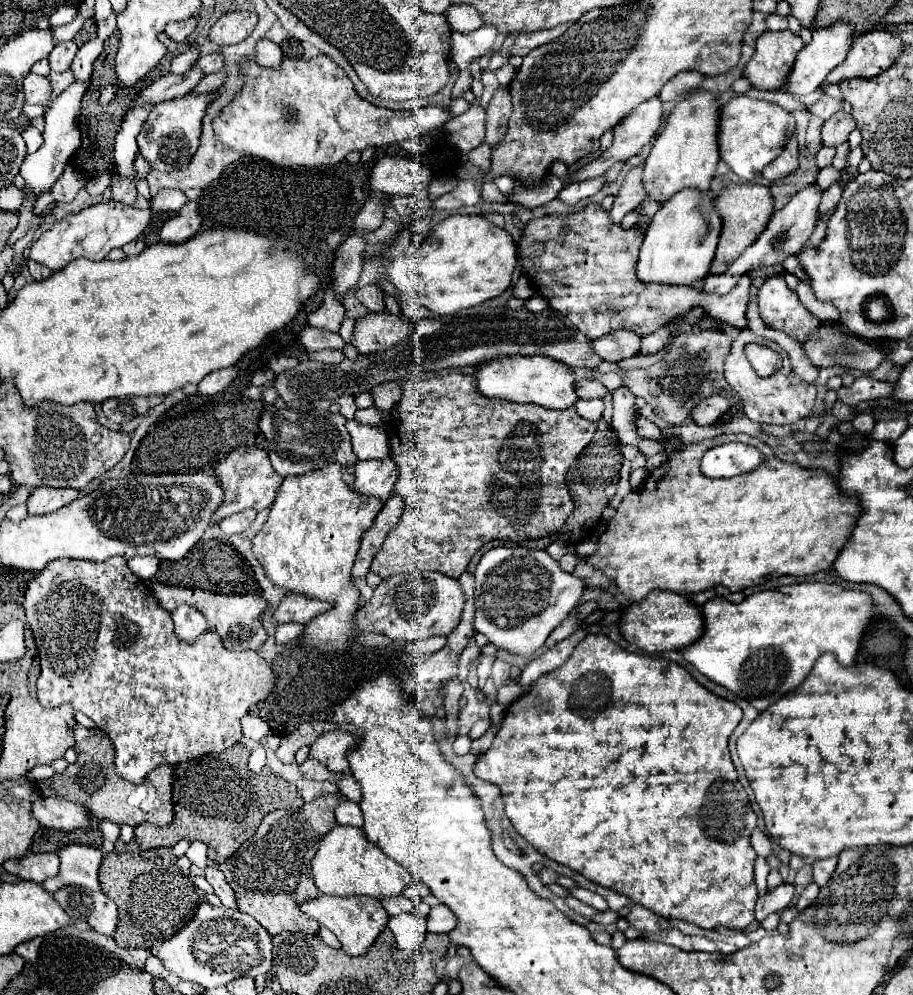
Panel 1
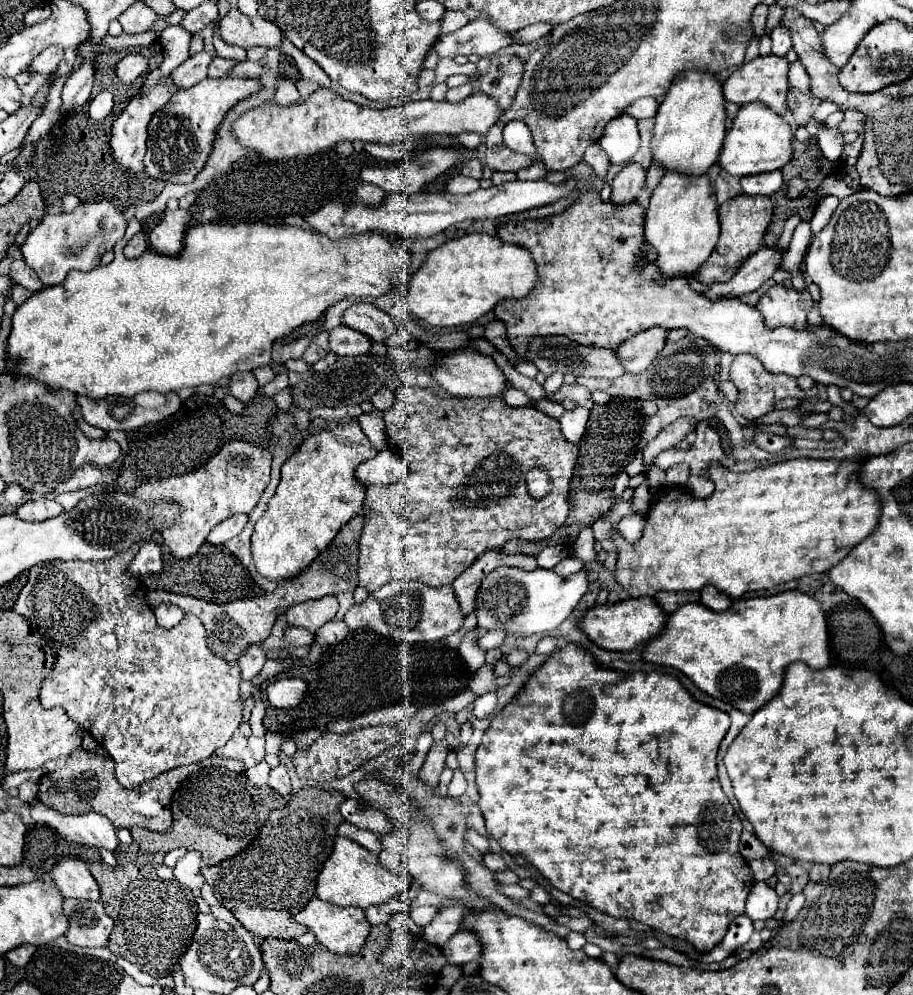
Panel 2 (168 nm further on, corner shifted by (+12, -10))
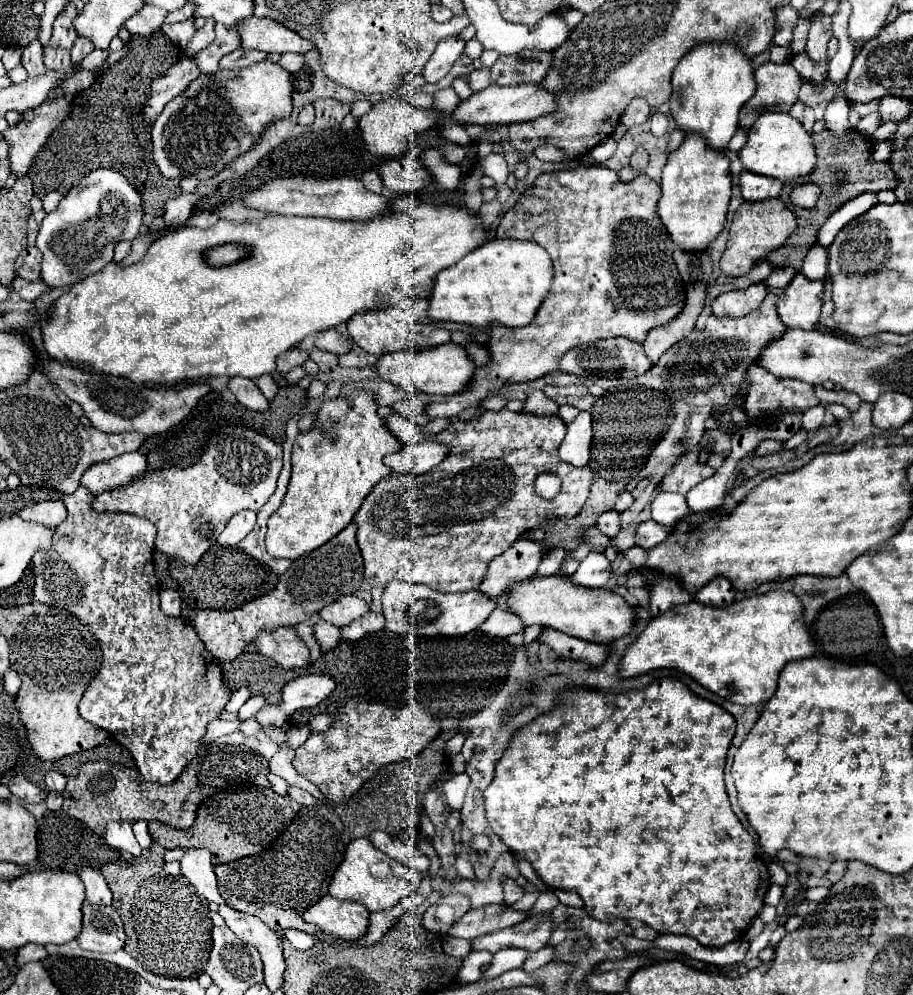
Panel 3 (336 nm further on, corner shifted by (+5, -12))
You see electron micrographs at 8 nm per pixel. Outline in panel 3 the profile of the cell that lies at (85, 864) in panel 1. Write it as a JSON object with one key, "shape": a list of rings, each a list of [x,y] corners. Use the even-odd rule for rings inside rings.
{"shape":[[[84,866],[78,876],[86,886],[86,902],[90,902],[90,904],[112,904],[112,892],[110,892],[104,876],[98,870]]]}

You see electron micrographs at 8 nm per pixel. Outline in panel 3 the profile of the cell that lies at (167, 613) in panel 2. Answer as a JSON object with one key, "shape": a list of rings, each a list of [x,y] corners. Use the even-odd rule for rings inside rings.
{"shape":[[[172,588],[168,590],[162,590],[160,592],[160,606],[162,606],[162,612],[170,618],[182,618],[182,600],[180,600],[180,594]]]}

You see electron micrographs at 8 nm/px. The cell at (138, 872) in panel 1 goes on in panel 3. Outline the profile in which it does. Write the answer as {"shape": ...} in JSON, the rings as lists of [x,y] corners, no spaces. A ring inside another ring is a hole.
{"shape":[[[150,846],[132,860],[108,860],[98,868],[112,894],[112,908],[120,912],[126,930],[124,950],[140,962],[144,970],[160,976],[198,976],[208,960],[210,944],[204,934],[192,934],[184,908],[174,908],[174,876],[164,874],[164,848]]]}

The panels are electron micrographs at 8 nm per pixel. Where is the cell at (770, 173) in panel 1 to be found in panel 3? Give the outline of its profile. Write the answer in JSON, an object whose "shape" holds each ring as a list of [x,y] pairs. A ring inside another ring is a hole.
{"shape":[[[742,170],[740,174],[740,190],[744,200],[756,202],[756,200],[764,200],[764,198],[776,198],[782,190],[782,182],[780,180],[772,180],[768,176],[756,176],[754,172],[746,172]]]}

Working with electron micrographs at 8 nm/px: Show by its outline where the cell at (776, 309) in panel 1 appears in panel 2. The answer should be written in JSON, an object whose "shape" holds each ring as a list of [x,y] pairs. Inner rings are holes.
{"shape":[[[773,286],[757,304],[757,310],[761,310],[761,314],[765,316],[765,324],[767,326],[793,326],[797,330],[807,326],[807,312],[809,308],[813,308],[813,300],[809,296],[807,290],[799,292],[795,288],[785,288],[785,286]]]}

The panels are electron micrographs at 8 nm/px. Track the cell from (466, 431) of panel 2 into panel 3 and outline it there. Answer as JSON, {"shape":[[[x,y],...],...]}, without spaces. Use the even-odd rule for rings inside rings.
{"shape":[[[502,408],[498,412],[486,410],[476,420],[456,420],[446,430],[428,436],[448,446],[448,456],[428,474],[422,476],[402,476],[390,474],[382,478],[376,488],[362,502],[354,522],[358,524],[358,546],[364,558],[364,582],[368,586],[384,588],[390,580],[404,580],[412,584],[424,584],[438,592],[464,592],[474,590],[484,578],[486,564],[510,548],[524,532],[552,522],[552,520],[572,520],[584,506],[590,486],[592,470],[588,466],[576,468],[562,462],[556,448],[566,436],[566,424],[558,416],[534,416],[524,412],[510,412]],[[552,470],[564,480],[564,496],[556,496],[552,502],[542,502],[534,498],[534,476]],[[440,482],[446,482],[446,492]],[[512,498],[512,504],[510,504]],[[442,500],[440,504],[432,504]],[[428,502],[428,504],[426,504]],[[510,508],[520,510],[510,518]]]}

